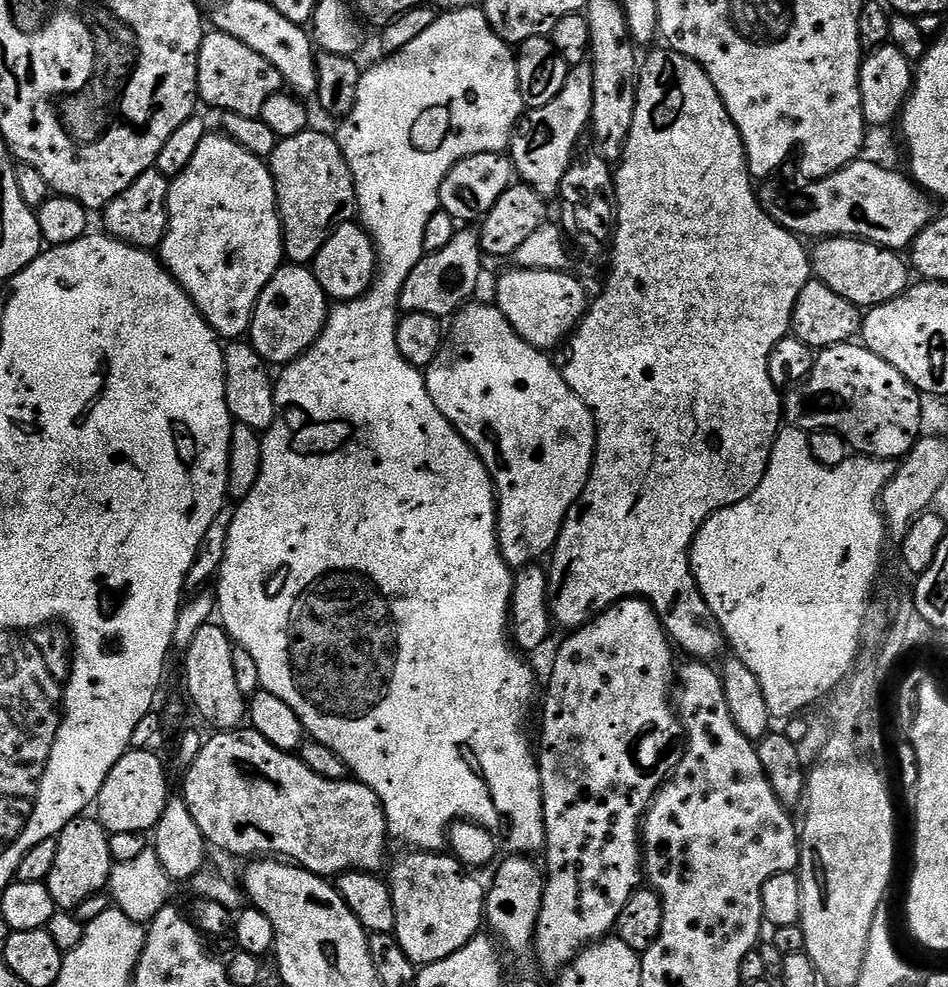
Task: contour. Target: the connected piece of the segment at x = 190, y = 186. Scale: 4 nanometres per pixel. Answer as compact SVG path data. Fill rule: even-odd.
M209 134L202 138L190 166L182 170L182 174L171 177L168 185L168 233L161 242L158 255L164 261L164 267L168 269L169 274L184 287L186 294L198 306L198 310L206 318L206 322L216 331L216 335L228 342L236 342L241 339L240 336L249 331L252 326L252 315L256 309L258 298L262 290L274 278L274 274L285 263L284 255L284 227L280 225L280 211L278 210L278 198L276 197L276 183L272 177L272 169L261 157L250 154L238 142L234 142L226 134Z

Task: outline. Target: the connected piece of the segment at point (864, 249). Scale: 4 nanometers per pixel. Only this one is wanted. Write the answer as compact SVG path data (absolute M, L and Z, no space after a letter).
M830 236L817 244L810 256L815 279L861 310L890 302L910 287L910 264L899 251L854 236Z

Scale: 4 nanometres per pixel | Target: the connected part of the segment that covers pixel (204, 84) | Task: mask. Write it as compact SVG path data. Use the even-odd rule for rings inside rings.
M209 31L200 43L198 54L198 82L196 91L199 99L204 100L212 108L221 108L221 113L234 116L259 116L266 101L274 98L285 87L282 74L258 54L258 50L250 50L246 42L238 42L238 38L230 38L225 32Z

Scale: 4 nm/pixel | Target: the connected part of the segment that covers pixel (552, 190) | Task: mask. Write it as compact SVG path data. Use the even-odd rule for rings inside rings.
M572 66L568 70L566 86L562 86L562 94L558 94L554 102L546 102L546 106L525 111L517 124L510 140L512 166L515 175L539 196L551 198L559 193L563 176L573 167L577 155L576 143L591 125L593 106L594 78L591 67Z

